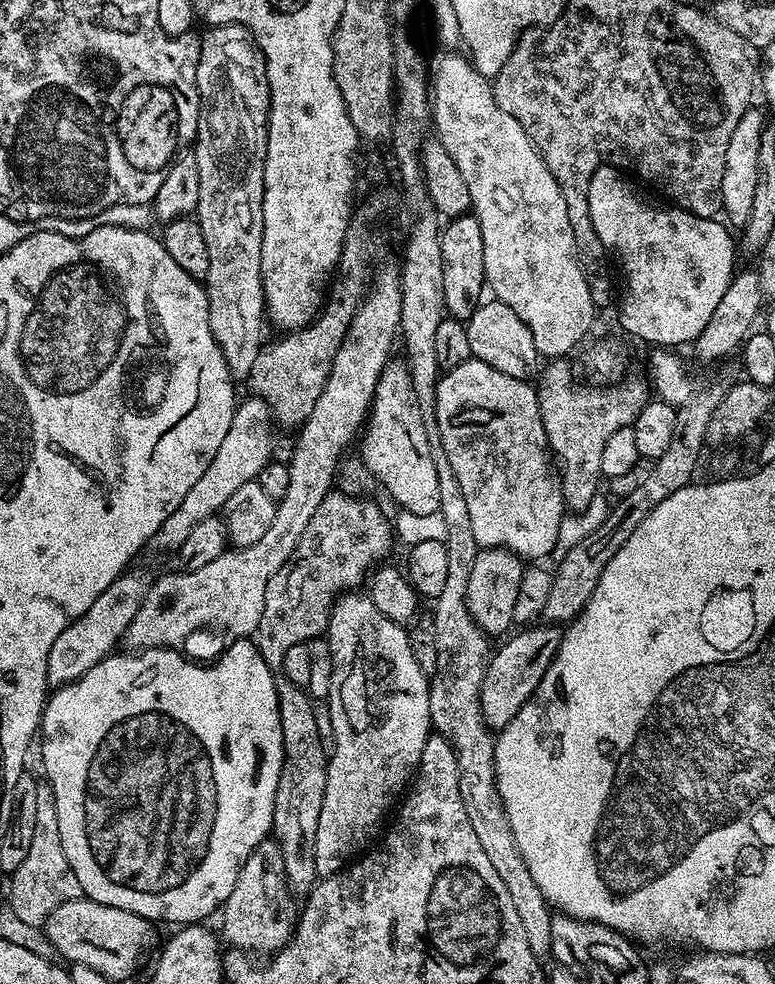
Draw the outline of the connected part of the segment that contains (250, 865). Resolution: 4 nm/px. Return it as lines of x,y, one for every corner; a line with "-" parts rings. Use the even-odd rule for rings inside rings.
266,839
252,851
250,858
246,858
238,874
238,882
234,882
234,890
230,890
230,898
226,898
222,905
223,939
228,939
229,945
252,954
279,952
291,940
298,921
298,904
296,906
295,902
297,903
294,893
289,888
284,873
284,858
280,845
275,839

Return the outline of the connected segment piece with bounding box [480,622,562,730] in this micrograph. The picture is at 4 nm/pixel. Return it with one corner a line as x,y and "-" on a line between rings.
540,622
535,626
521,627
519,631
517,636
509,635
500,649
495,649
485,670
484,681
481,682
481,712
487,727
492,730
504,728
510,722
510,718
514,718
514,714
522,710
522,706
534,694
534,690
538,690
542,674
546,674
560,646
562,632
555,624

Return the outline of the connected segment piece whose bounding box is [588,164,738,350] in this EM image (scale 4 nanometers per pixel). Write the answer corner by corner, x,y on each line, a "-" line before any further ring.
604,164
590,178
590,222
594,222
594,234
602,241
605,249
620,256
624,276
628,279
628,293
620,304
620,324
632,336
641,336
652,346
663,346
672,350
675,344
691,345
706,330
706,322
714,318
714,309
722,302
726,286
730,286
737,269
738,244
727,232
719,219
710,216
696,216
693,212
673,206
671,203
655,204
643,196
630,181
624,180
625,173
610,164

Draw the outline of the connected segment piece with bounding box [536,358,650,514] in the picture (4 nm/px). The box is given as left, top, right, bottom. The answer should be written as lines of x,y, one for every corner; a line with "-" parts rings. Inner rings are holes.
556,358
538,377
536,397
540,403
542,424
546,426
549,449
558,461
558,475
565,509
579,514
601,491
602,449
614,433
631,428
642,406
650,399
650,384
640,376
625,375
607,386
579,384
569,361

